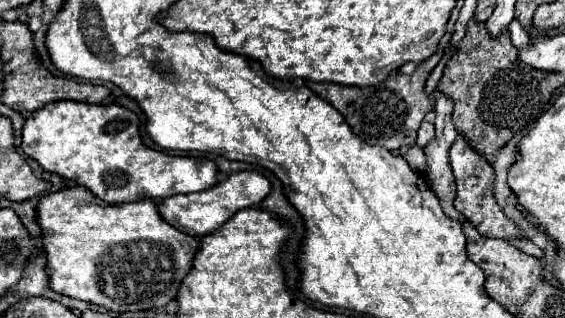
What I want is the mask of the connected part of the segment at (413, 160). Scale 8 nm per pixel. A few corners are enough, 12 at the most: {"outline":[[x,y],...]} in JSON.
{"outline":[[400,147],[398,153],[414,171],[426,169],[426,155],[420,147]]}

